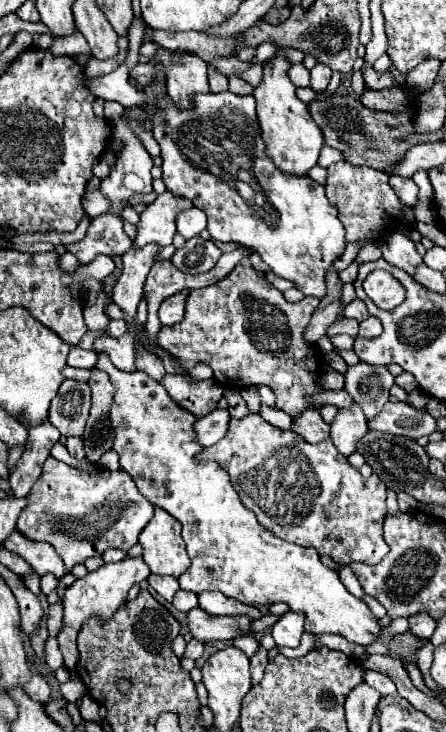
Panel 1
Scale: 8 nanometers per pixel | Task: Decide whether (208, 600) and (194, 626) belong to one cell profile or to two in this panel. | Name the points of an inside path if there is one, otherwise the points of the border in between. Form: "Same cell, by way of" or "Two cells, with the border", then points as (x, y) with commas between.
Two cells, with the border (198, 607), (205, 611), (205, 613), (209, 613), (209, 615), (232, 615), (233, 617), (236, 617), (239, 615), (249, 614), (254, 620)

